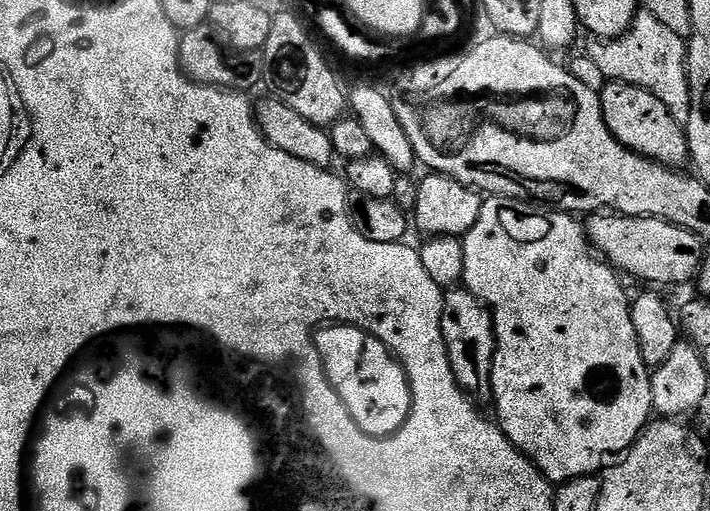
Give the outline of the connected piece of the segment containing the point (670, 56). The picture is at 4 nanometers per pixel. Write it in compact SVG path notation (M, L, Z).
M645 10L637 11L627 32L614 40L596 42L588 56L593 66L605 76L605 81L617 80L638 86L654 94L654 98L658 98L658 102L662 102L662 106L666 106L666 110L670 110L676 120L687 121L692 109L688 85L688 45L685 37L674 33L654 14Z

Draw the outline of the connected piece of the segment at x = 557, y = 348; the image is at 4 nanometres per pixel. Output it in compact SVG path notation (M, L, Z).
M488 196L478 214L478 222L474 222L468 235L463 237L464 279L462 284L479 300L484 301L491 311L492 323L496 326L496 353L492 359L492 399L497 416L495 419L508 441L516 447L516 451L523 452L528 459L536 463L547 480L559 486L565 480L603 473L613 463L614 458L623 456L632 447L632 443L648 427L654 416L652 372L642 358L642 350L638 350L638 334L634 334L630 296L629 293L624 293L624 288L620 285L621 277L617 269L613 268L607 260L590 251L585 225L579 224L576 221L579 219L573 213L563 210L547 212L546 209L539 208L540 206L539 203L527 200Z

